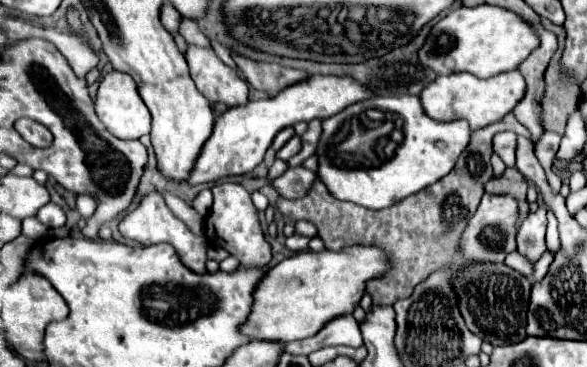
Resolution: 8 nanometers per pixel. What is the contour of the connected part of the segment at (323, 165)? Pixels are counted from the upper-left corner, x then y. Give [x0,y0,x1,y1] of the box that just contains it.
[316,95,472,209]

